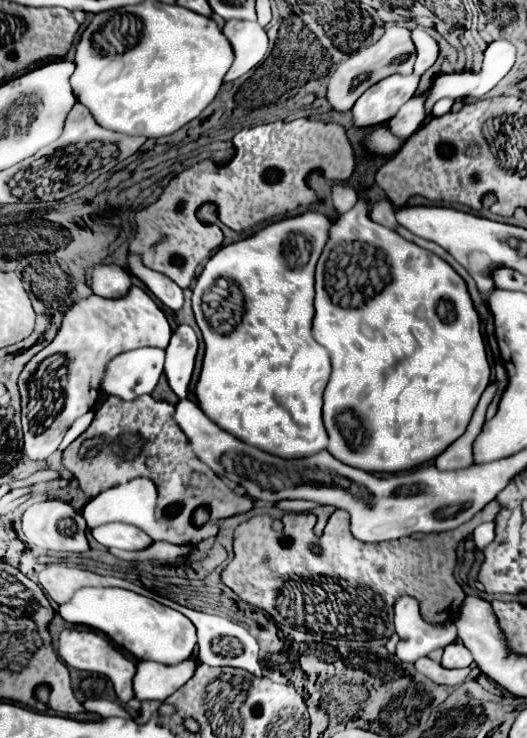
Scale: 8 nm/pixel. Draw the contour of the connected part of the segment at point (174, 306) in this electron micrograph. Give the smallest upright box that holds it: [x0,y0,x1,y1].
[127,252,183,312]

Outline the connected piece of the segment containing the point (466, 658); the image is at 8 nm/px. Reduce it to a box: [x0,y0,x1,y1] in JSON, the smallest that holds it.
[441,640,473,668]

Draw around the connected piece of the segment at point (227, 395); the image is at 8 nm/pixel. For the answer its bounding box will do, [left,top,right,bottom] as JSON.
[192,210,335,460]

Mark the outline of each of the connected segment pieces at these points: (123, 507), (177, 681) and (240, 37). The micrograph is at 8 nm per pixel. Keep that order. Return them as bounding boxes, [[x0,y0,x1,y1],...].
[[83,482,189,544],[133,656,197,702],[223,20,269,82]]

